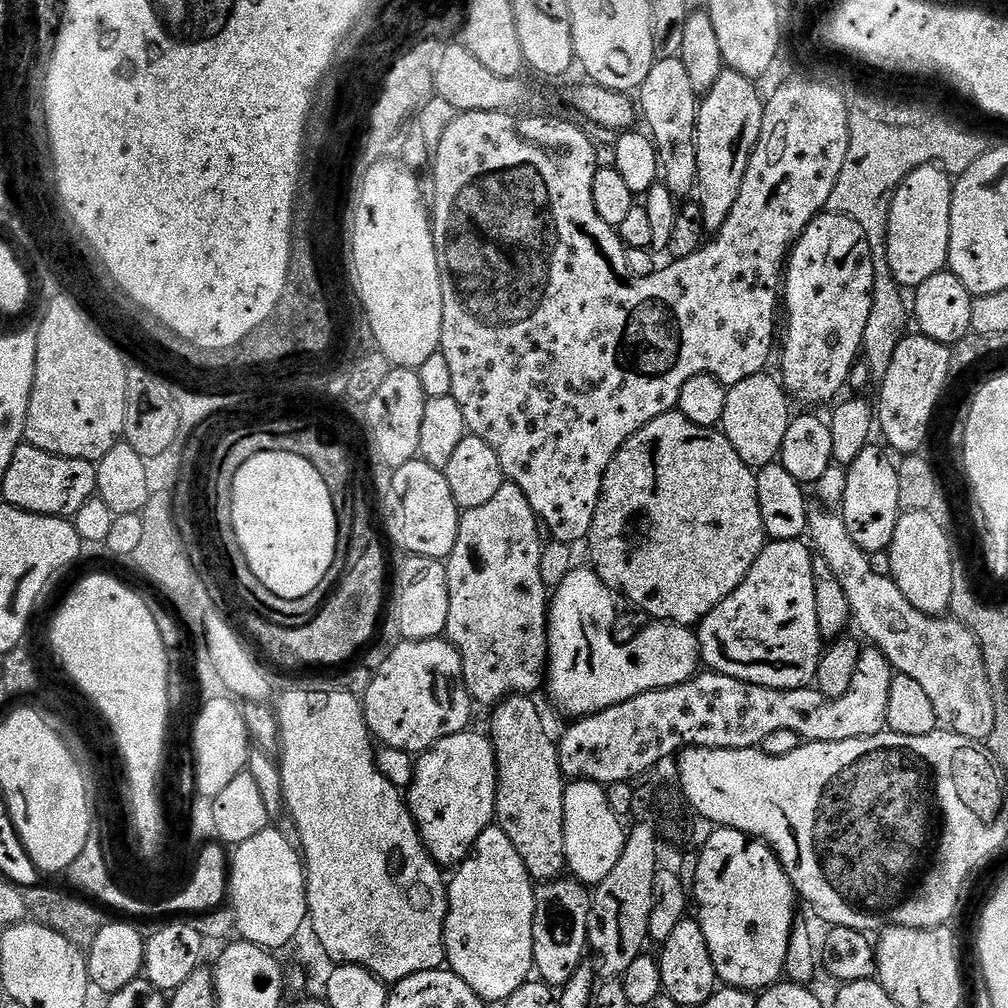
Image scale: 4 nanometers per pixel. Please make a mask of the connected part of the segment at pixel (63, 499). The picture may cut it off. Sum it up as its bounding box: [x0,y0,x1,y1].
[2,442,97,518]

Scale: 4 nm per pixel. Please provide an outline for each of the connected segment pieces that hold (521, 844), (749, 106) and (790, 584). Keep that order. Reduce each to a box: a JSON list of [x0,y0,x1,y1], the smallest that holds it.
[[488,693,566,881],[695,68,764,234],[698,539,822,688]]

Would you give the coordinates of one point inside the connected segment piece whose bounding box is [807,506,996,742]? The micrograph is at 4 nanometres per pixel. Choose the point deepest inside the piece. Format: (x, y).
(943, 656)

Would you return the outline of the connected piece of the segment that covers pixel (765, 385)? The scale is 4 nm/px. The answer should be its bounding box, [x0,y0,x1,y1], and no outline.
[719,371,794,470]

